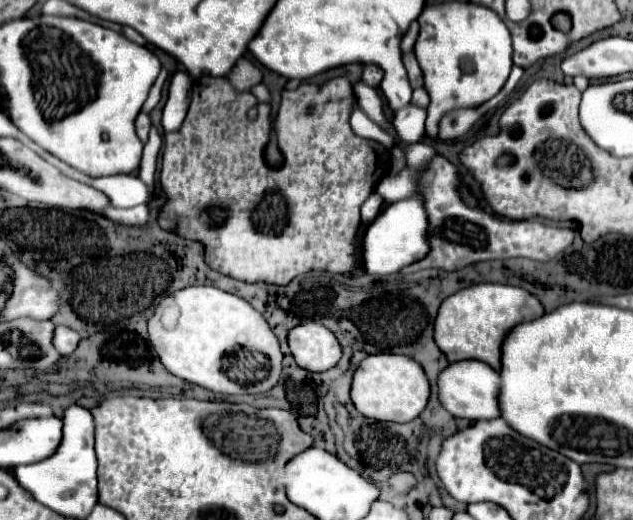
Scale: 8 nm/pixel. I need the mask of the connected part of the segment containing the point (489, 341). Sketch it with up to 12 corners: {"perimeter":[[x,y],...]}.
{"perimeter":[[477,283],[443,299],[433,337],[449,363],[499,371],[507,331],[541,315],[529,291]]}

